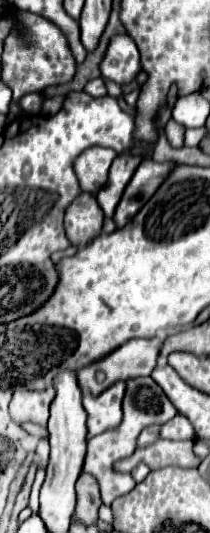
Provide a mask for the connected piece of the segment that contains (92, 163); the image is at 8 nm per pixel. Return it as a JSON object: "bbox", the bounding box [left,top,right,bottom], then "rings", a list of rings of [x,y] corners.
{"bbox":[76,148,118,194],"rings":[[[88,148],[80,158],[76,158],[76,176],[80,180],[80,188],[88,194],[96,194],[106,182],[108,172],[118,154],[110,148]]]}

